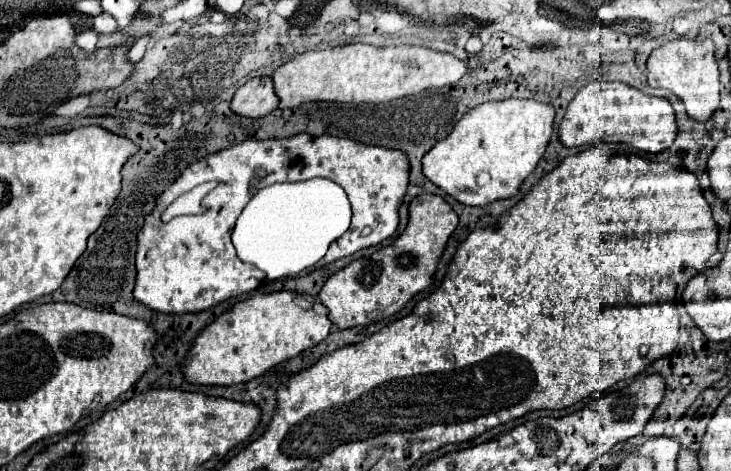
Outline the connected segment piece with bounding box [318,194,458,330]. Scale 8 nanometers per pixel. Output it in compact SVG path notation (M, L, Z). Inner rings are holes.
M422 194L410 204L408 228L390 244L368 258L358 258L340 272L332 274L318 294L318 300L328 308L328 316L338 328L354 328L380 322L400 312L414 294L434 284L434 274L446 242L458 226L458 216L452 206L440 196Z

